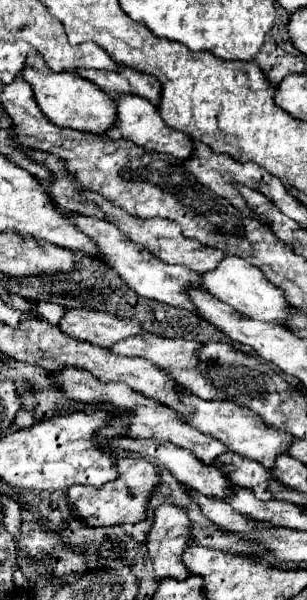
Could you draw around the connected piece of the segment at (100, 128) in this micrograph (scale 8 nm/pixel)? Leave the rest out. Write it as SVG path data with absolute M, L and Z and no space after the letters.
M26 66L22 78L32 86L36 102L40 110L48 116L48 120L60 128L86 130L94 134L106 134L116 124L116 102L104 90L100 90L90 80L84 80L76 72L52 72L46 66L34 68Z

